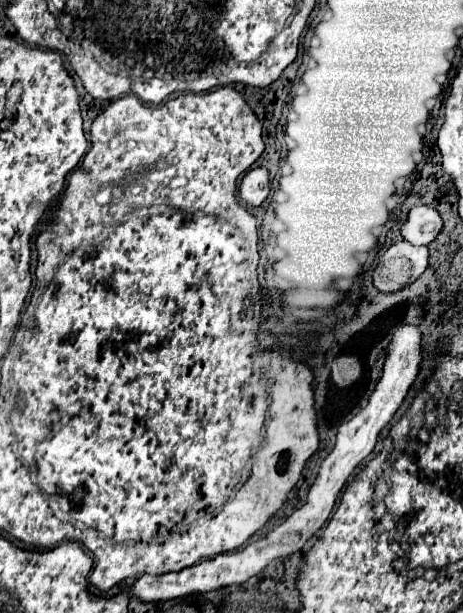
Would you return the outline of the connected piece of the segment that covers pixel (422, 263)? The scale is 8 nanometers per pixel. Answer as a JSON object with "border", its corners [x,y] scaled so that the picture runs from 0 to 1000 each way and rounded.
{"border":[[[860,393],[825,416],[808,442],[808,465],[829,478],[864,475],[920,442],[924,423],[924,403],[898,403],[881,393]]]}

